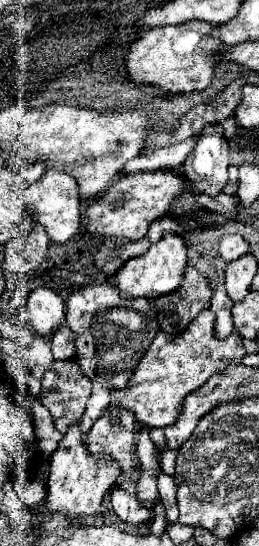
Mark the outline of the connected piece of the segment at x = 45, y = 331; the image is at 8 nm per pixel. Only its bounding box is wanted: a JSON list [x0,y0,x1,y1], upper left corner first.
[28,286,64,336]

